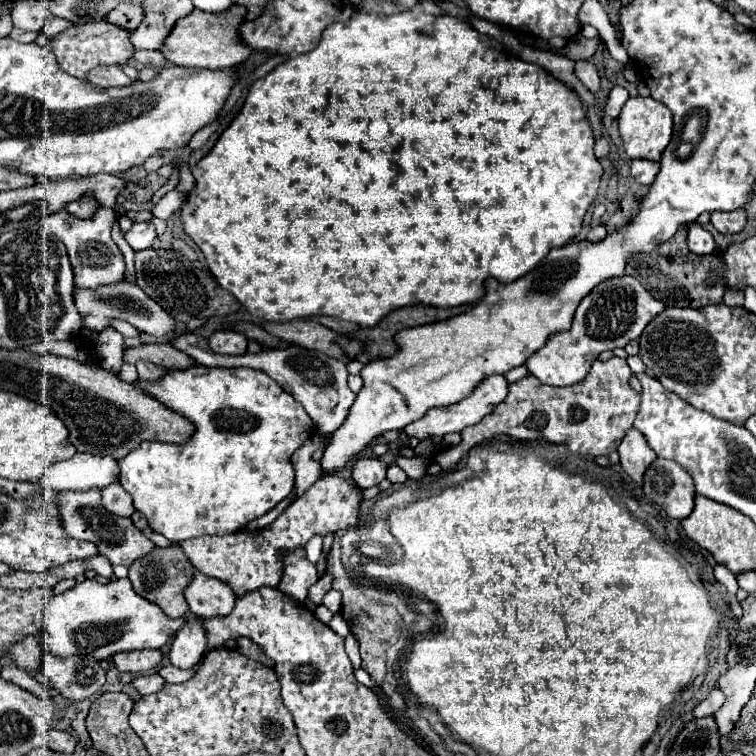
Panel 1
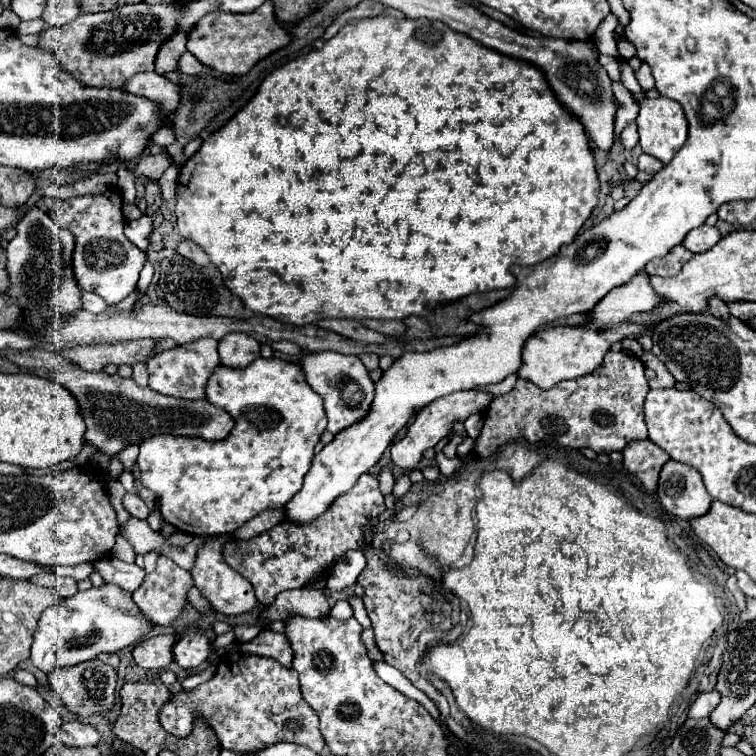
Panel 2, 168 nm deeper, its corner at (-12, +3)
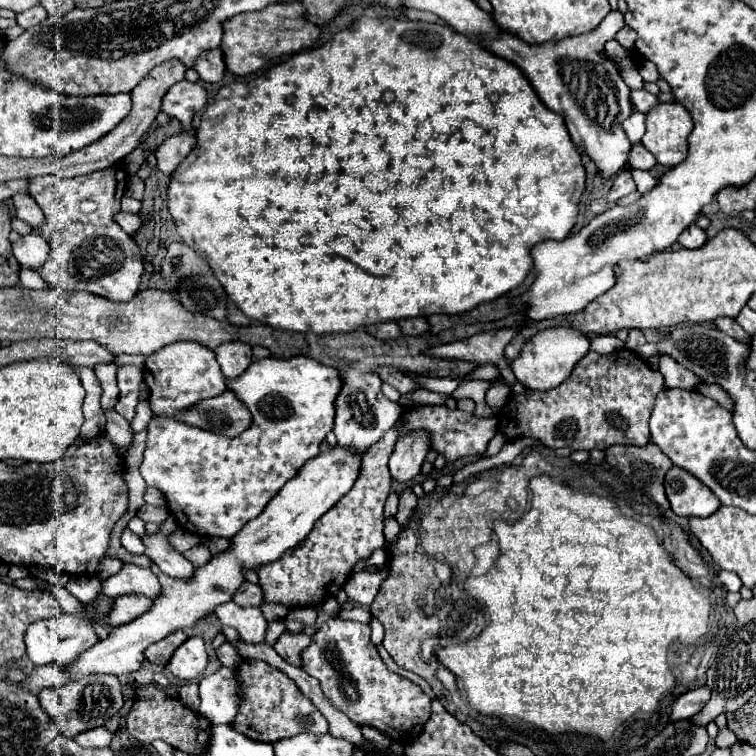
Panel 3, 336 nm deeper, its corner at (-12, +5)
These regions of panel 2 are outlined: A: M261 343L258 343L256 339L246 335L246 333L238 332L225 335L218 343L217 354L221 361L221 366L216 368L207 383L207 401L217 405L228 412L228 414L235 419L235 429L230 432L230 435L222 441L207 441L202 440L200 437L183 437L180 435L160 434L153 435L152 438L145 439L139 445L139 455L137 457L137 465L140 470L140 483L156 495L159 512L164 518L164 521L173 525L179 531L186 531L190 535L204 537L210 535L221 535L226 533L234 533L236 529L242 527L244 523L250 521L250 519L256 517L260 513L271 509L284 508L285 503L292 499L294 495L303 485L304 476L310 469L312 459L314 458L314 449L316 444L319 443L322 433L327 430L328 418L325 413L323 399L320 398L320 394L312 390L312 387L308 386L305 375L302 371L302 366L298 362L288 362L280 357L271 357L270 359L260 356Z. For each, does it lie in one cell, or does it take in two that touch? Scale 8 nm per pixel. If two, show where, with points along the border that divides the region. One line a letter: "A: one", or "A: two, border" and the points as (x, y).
A: two, border (260, 356), (241, 369), (221, 366)

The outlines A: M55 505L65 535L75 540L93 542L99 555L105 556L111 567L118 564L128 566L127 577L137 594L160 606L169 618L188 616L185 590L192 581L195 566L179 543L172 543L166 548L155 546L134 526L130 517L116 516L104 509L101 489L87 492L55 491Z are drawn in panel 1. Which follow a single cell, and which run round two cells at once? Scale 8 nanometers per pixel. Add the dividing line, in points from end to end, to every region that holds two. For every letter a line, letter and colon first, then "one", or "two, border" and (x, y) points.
A: two, border (155, 546), (147, 553), (136, 558), (128, 566)

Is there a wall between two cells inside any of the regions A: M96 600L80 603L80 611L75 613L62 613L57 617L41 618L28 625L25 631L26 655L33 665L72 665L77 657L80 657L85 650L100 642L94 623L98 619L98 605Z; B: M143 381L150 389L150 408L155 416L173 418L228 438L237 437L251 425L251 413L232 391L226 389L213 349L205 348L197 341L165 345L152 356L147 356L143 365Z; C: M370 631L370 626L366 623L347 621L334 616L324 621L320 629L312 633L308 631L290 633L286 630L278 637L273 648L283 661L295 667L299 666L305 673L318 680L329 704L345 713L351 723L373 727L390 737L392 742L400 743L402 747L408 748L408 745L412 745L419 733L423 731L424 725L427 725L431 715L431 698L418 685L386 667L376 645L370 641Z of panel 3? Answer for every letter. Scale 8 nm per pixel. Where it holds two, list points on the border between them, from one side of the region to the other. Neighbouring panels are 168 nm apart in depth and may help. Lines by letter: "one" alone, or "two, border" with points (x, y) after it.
A: one
B: two, border (226, 390), (177, 411), (173, 417)
C: two, border (311, 633), (311, 640), (300, 653), (299, 666)

